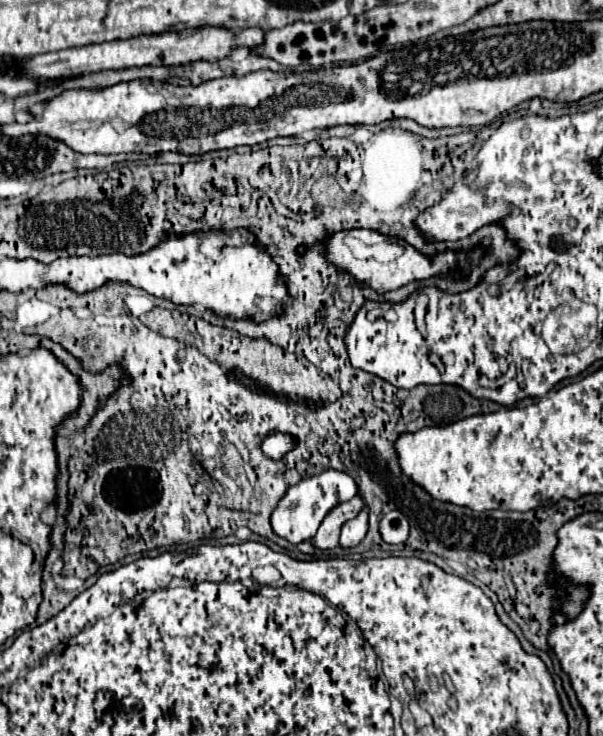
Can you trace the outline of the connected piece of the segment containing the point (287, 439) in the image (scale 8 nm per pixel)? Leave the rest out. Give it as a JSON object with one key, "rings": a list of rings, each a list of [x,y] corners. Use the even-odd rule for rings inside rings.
{"rings":[[[270,432],[270,436],[262,440],[260,448],[264,456],[272,460],[282,460],[282,456],[286,456],[290,450],[296,448],[296,440],[294,436],[286,436],[286,432]]]}

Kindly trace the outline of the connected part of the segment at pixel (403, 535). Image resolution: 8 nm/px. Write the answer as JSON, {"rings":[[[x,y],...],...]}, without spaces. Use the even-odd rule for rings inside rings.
{"rings":[[[392,510],[380,520],[380,536],[388,544],[402,544],[409,535],[409,523],[402,512]]]}

